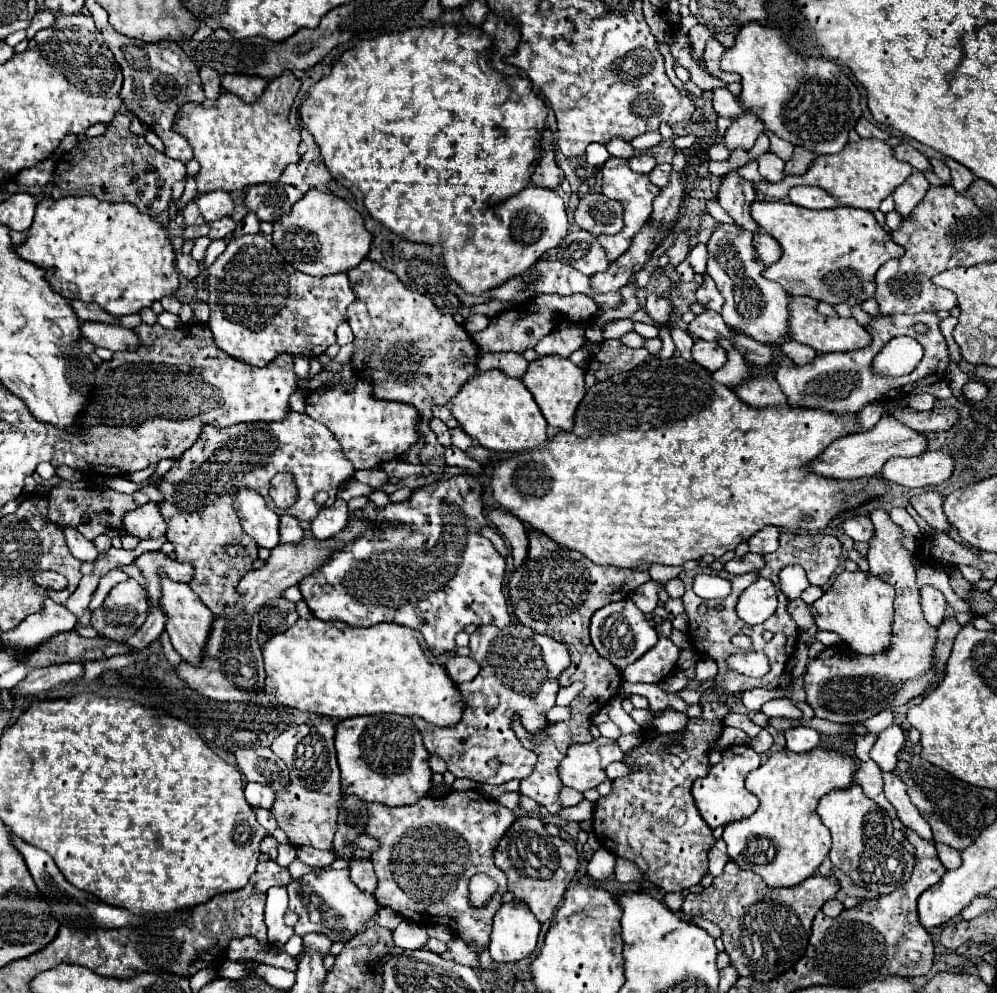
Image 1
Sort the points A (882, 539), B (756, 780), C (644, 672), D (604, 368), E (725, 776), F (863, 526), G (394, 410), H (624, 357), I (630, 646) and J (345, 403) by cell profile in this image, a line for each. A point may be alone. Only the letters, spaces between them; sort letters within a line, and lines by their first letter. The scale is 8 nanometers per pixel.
A
B
C
D H
E
F
G J
I

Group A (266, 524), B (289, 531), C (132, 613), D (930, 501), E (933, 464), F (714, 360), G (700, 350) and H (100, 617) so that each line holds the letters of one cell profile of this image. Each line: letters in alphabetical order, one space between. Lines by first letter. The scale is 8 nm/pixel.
A
B
C H
D
E
F G

